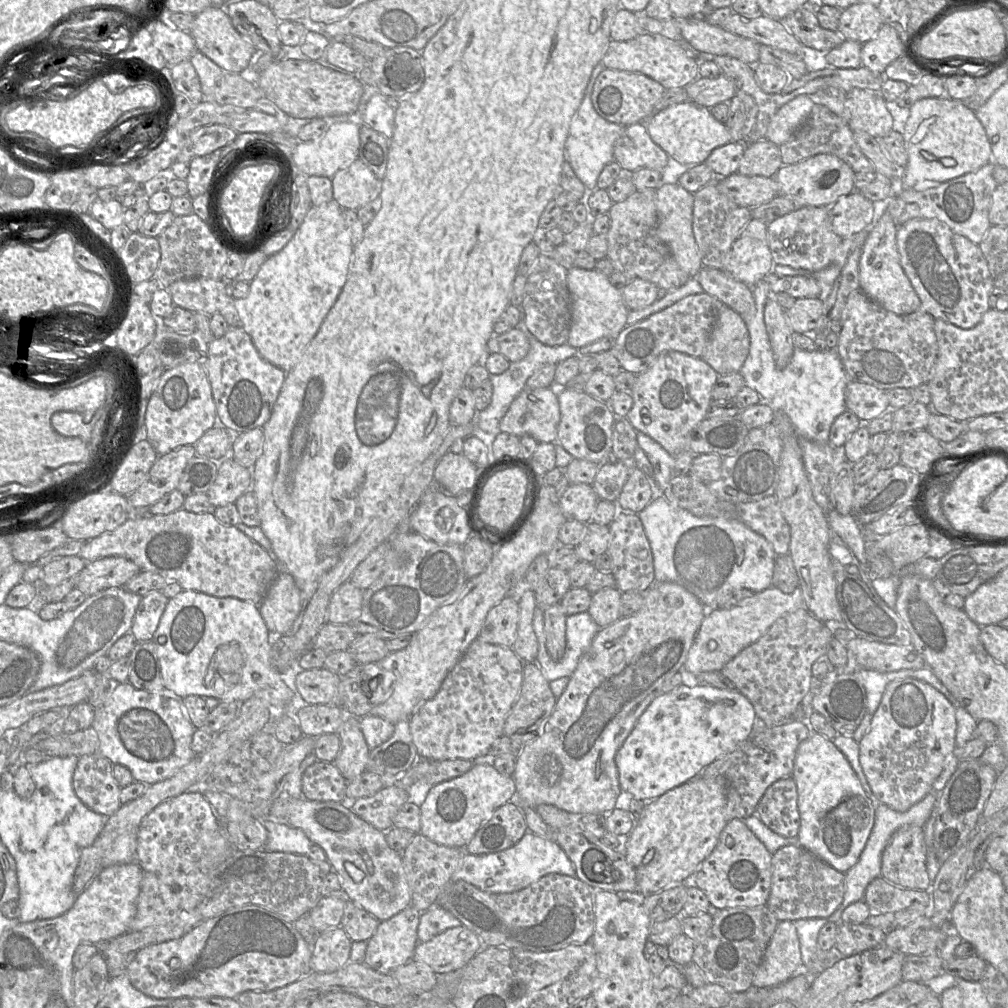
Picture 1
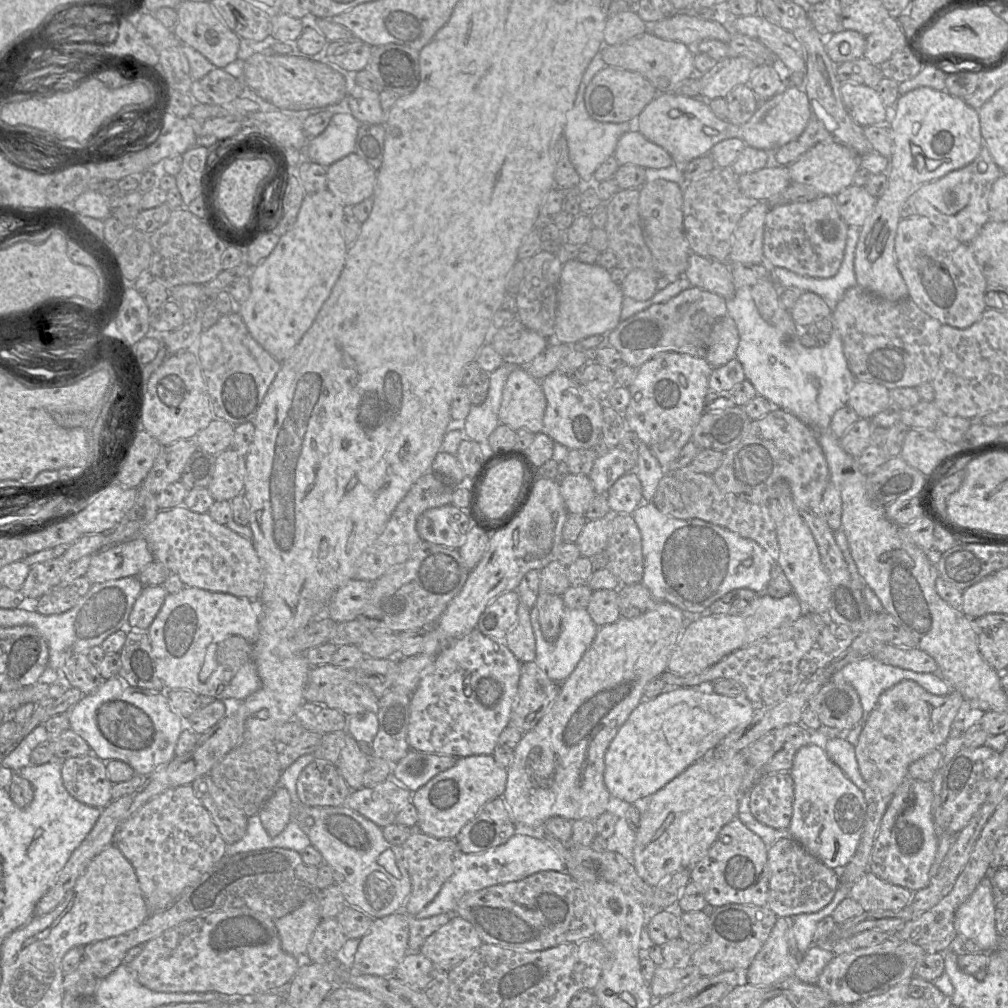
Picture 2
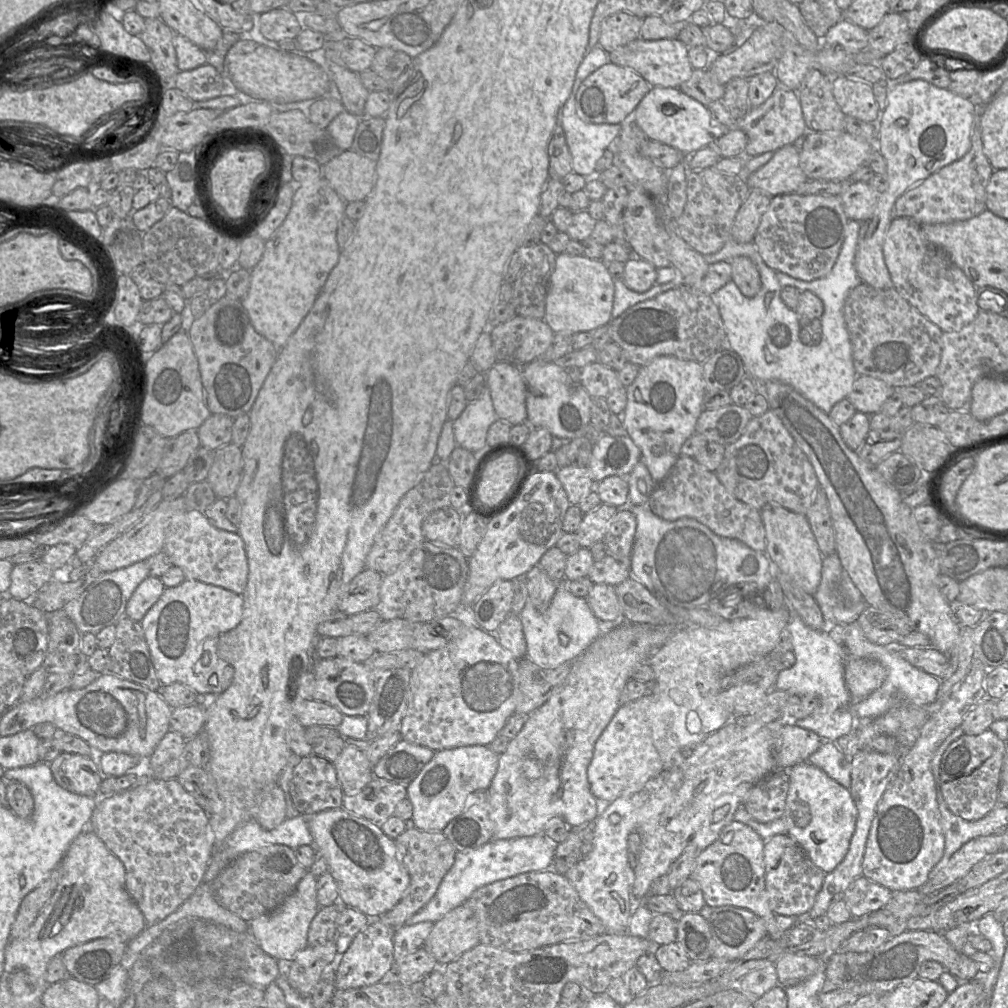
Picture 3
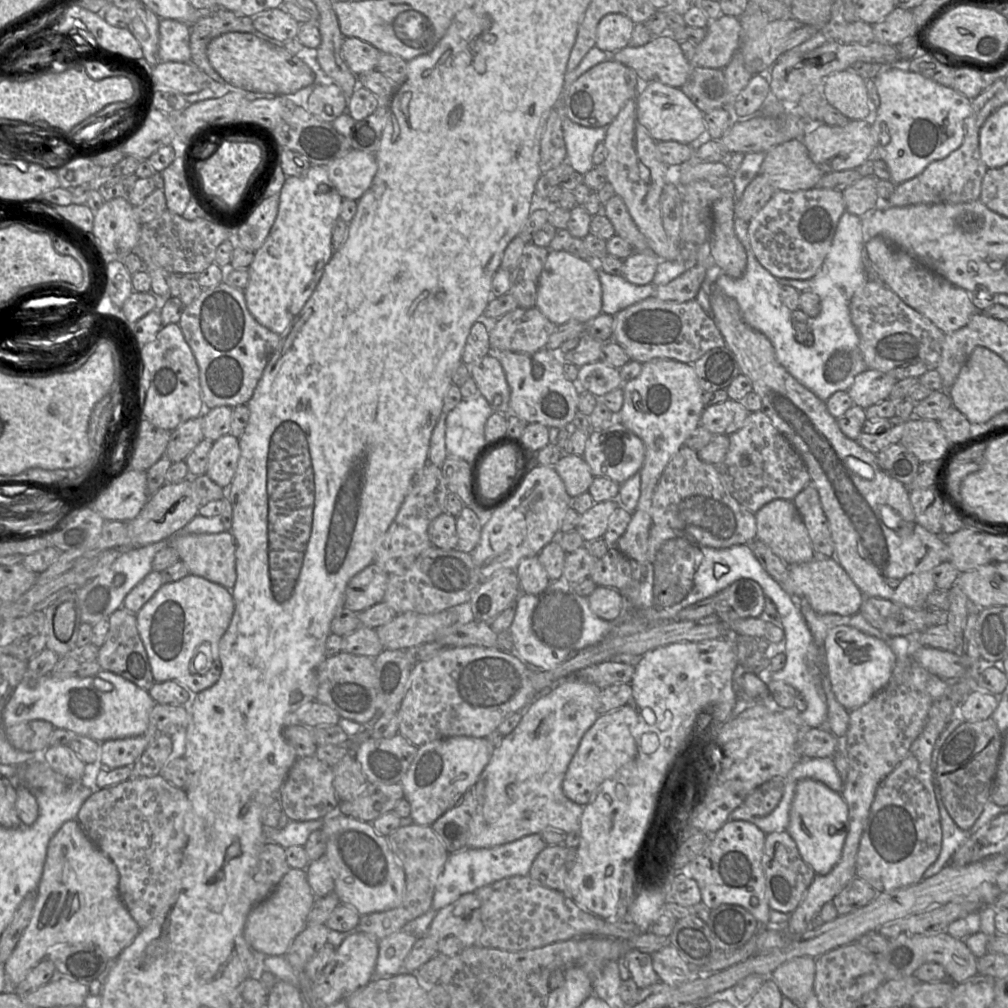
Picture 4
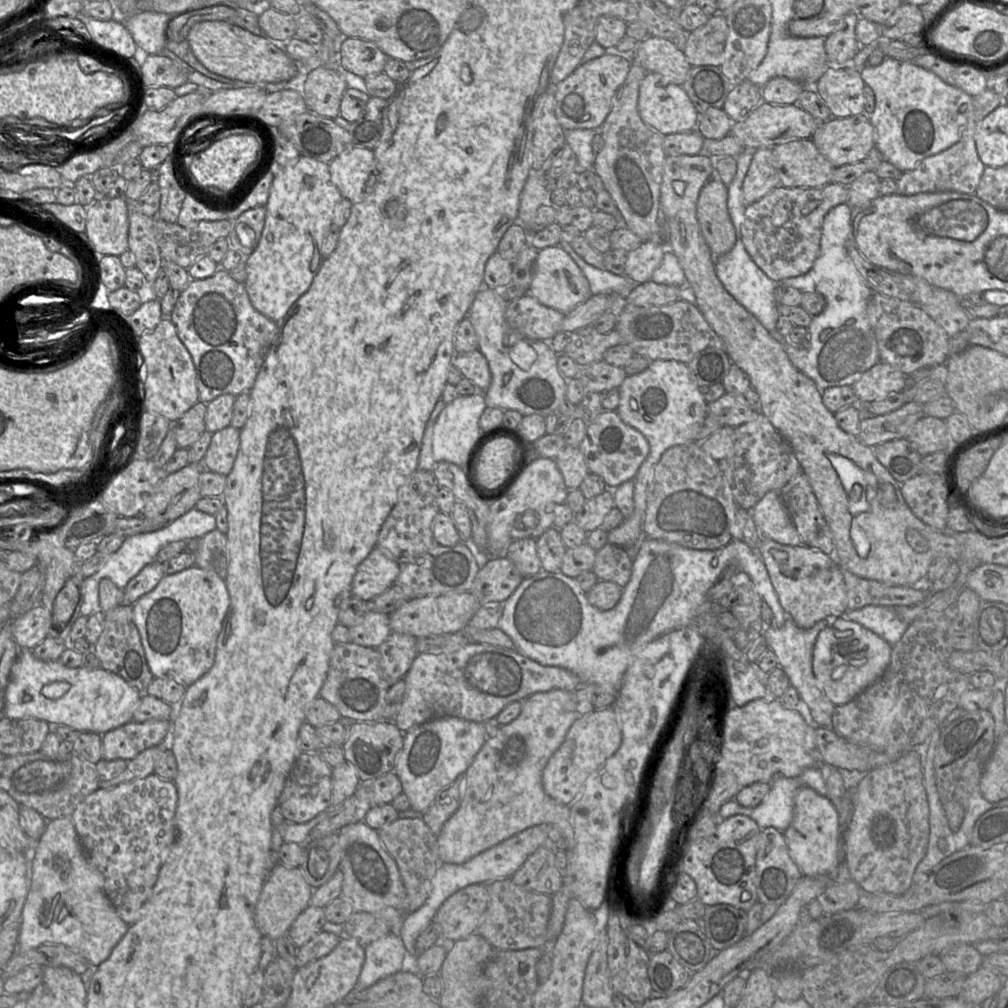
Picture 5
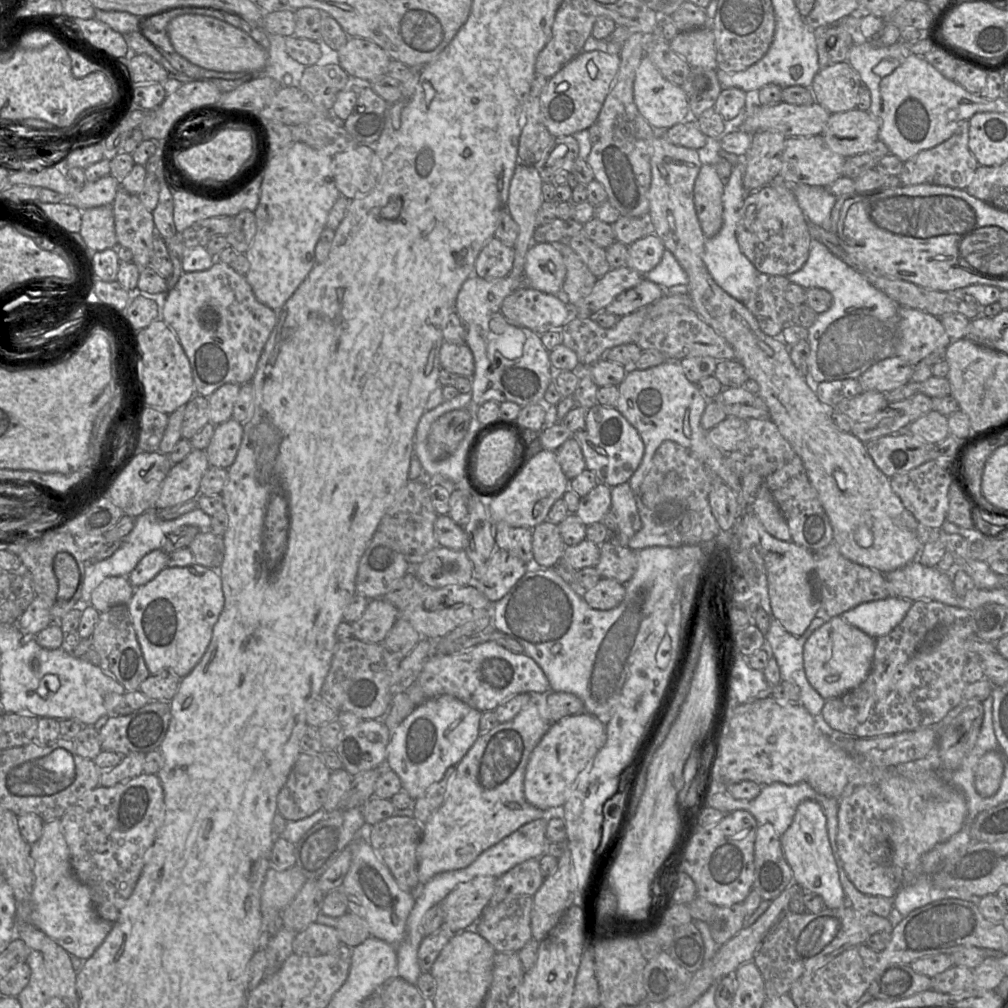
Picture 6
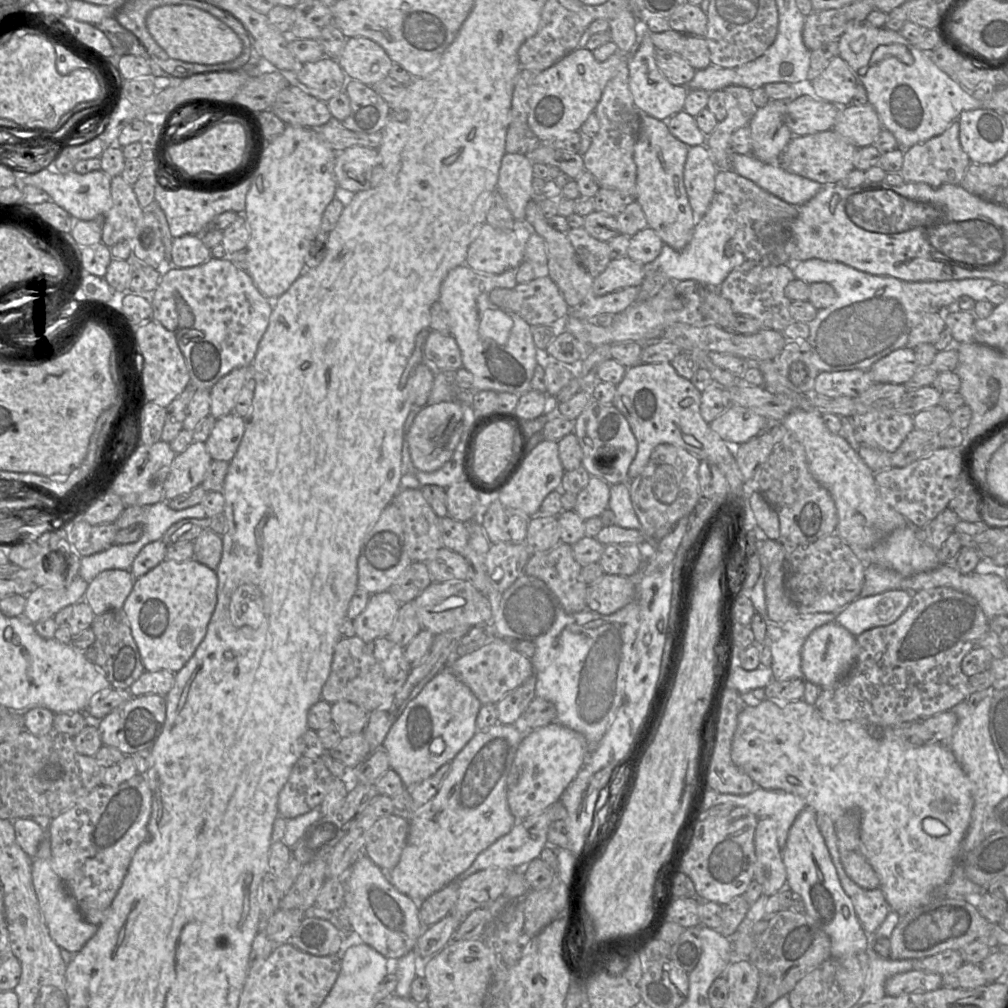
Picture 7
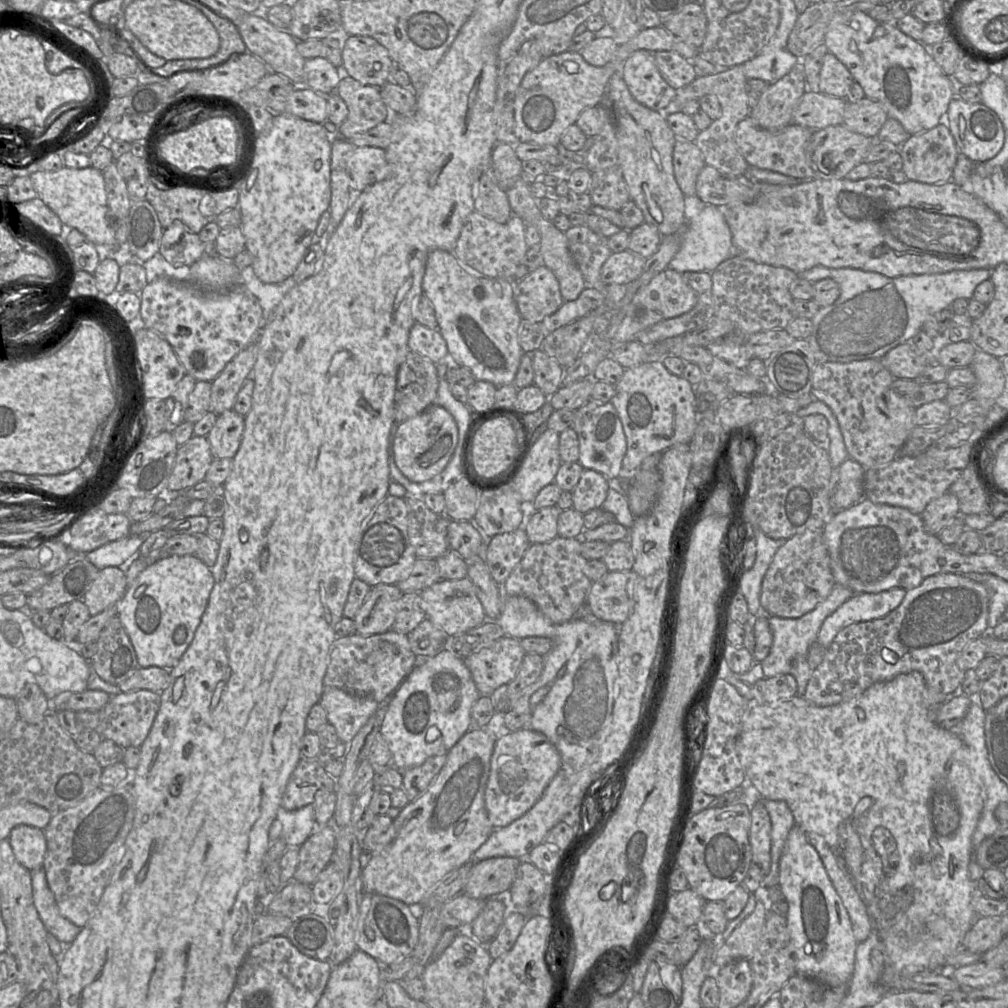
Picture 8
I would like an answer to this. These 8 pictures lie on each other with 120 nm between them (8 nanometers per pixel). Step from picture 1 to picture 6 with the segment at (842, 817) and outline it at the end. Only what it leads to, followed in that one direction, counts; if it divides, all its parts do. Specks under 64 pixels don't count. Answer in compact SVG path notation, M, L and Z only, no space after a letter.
M803 800L797 807L792 823L780 836L784 857L793 871L794 882L802 891L822 897L826 908L838 909L847 904L836 861L828 838L826 816L814 800Z

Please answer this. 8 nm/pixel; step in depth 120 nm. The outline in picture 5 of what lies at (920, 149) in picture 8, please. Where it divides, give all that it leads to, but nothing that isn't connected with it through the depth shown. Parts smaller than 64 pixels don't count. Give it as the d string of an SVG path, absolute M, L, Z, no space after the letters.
M987 88L977 97L973 97L973 106L959 140L946 150L921 160L916 167L903 172L897 181L897 193L914 195L933 192L959 192L975 194L985 165L981 162L975 146L975 130L980 121L1003 103L1003 98Z

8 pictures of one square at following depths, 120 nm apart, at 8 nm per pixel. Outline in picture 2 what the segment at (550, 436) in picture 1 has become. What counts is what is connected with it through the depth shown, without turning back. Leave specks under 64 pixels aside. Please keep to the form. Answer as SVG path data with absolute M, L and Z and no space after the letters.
M516 368L508 376L502 392L499 421L513 430L543 432L547 400L541 381L534 379L526 368Z

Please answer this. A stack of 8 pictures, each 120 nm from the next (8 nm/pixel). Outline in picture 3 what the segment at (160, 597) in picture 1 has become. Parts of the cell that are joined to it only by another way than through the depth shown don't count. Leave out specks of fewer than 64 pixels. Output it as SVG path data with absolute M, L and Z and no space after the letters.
M148 576L135 589L126 605L126 615L141 622L148 610L158 601L164 589L159 577Z

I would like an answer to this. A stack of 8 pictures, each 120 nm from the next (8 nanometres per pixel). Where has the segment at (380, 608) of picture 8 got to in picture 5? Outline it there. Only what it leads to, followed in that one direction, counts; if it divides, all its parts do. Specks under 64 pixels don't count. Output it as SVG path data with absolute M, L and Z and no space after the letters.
M368 610L356 625L349 627L350 642L377 648L392 632L389 615Z

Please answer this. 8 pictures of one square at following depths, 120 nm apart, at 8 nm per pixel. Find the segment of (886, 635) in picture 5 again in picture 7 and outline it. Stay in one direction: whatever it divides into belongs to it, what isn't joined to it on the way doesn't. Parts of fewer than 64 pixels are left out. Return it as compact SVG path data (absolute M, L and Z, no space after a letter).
M888 590L872 596L859 596L837 613L835 622L857 637L868 629L894 623L911 600L912 593L906 590Z

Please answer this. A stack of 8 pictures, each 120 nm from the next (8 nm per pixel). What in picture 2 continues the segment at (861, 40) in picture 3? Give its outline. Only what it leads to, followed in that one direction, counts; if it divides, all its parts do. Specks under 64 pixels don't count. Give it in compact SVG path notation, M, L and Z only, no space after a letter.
M840 29L825 39L825 48L835 64L864 57L866 36L853 31Z

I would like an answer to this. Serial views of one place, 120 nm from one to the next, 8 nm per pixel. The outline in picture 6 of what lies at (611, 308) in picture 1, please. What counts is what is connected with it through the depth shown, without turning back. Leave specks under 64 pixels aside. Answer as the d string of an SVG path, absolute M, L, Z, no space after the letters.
M533 243L526 255L525 272L534 289L551 295L562 295L566 266L555 245Z

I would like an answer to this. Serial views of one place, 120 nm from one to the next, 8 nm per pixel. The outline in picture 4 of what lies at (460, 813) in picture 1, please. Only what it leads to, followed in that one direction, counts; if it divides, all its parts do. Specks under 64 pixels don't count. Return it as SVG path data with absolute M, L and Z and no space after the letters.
M468 736L450 737L419 746L401 781L414 823L431 827L440 816L457 805L465 792L478 781L493 749L486 738Z

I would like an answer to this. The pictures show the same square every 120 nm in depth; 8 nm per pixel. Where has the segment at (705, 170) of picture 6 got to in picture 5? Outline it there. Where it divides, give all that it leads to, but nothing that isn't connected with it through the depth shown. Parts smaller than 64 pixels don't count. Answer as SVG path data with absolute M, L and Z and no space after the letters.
M714 175L702 187L697 202L698 222L714 256L729 252L736 242L735 228L727 206L727 187Z

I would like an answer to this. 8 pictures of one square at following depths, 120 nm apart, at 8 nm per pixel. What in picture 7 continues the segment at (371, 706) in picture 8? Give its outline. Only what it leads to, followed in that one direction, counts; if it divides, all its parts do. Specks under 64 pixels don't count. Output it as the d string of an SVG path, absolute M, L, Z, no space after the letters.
M349 701L331 704L331 723L337 726L341 738L363 733L368 715L368 712Z

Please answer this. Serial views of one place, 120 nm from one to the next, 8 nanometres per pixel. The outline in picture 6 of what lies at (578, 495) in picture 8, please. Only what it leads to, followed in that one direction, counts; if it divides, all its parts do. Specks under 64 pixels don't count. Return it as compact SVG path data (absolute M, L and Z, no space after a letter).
M598 483L588 494L580 498L575 514L585 525L601 522L611 508L611 488Z

